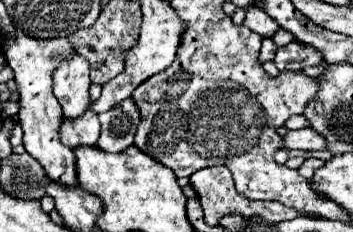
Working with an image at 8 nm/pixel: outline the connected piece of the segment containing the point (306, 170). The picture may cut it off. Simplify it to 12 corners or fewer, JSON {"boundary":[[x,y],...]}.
{"boundary":[[308,158],[298,172],[310,182],[316,168],[324,166],[322,160]]}

